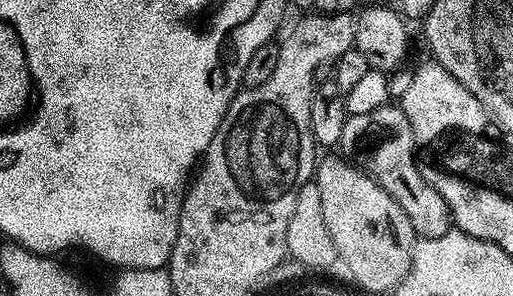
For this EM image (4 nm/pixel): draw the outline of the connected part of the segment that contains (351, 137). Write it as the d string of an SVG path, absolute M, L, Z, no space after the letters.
M388 105L373 109L373 113L348 115L338 146L348 160L358 160L371 178L378 181L381 189L385 189L385 193L389 193L389 197L393 197L393 201L397 201L397 205L405 209L419 239L441 237L452 230L453 220L449 205L443 200L441 193L437 193L437 189L433 189L433 185L429 185L429 181L419 172L413 158L409 119L405 117L402 106Z

